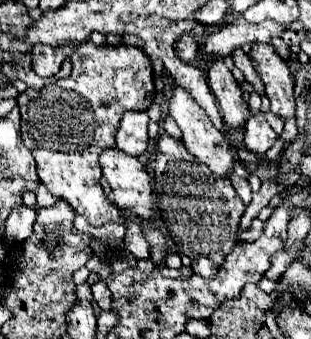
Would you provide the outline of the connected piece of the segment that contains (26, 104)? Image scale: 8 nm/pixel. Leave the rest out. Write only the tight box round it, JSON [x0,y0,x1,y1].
[17,40,153,225]

